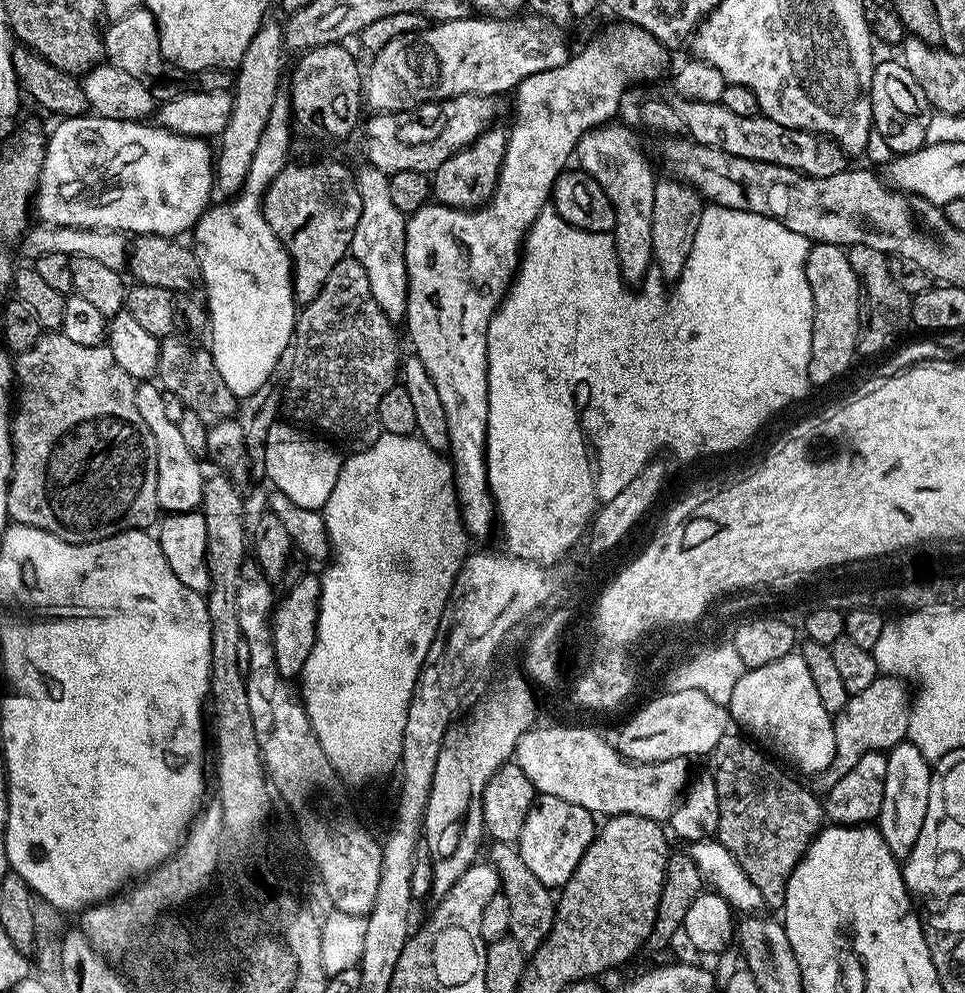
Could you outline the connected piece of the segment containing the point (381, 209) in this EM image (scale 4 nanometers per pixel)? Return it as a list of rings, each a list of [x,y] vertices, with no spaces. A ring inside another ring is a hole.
[[[371,166],[354,176],[358,194],[362,198],[362,214],[354,230],[350,254],[366,270],[370,278],[370,294],[378,306],[394,322],[405,319],[408,311],[408,267],[406,266],[406,216],[390,199],[390,176]]]

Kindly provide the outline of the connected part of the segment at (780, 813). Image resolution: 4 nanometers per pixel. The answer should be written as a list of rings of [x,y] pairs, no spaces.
[[[730,730],[720,741],[714,753],[716,759],[716,789],[718,790],[718,802],[720,803],[720,817],[718,818],[718,830],[716,836],[720,844],[734,854],[738,866],[746,870],[750,882],[762,890],[762,898],[769,909],[783,909],[784,895],[788,886],[788,879],[794,870],[794,866],[804,856],[804,852],[811,846],[812,840],[825,827],[826,817],[821,797],[816,797],[808,788],[803,788],[795,775],[787,776],[781,765],[775,759],[767,760],[755,743],[744,734],[737,734]]]

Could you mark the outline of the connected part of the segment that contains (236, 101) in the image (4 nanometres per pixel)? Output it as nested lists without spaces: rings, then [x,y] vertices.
[[[272,18],[265,19],[254,38],[250,38],[250,46],[246,46],[246,54],[242,54],[242,62],[234,72],[234,91],[232,92],[232,113],[228,119],[226,130],[218,137],[218,151],[214,156],[214,188],[221,197],[231,198],[244,187],[250,174],[250,166],[258,150],[258,138],[262,138],[262,130],[266,130],[266,118],[270,118],[270,106],[274,106],[276,97],[281,95],[280,71],[284,68],[284,30]]]

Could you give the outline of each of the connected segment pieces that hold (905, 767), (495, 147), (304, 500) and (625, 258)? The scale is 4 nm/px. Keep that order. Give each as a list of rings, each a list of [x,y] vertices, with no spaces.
[[[907,738],[887,749],[886,755],[886,790],[882,798],[878,827],[882,838],[886,838],[886,846],[890,846],[893,854],[897,858],[907,858],[910,850],[914,850],[914,842],[918,842],[918,834],[922,834],[922,826],[926,822],[926,806],[930,802],[934,768],[924,757],[922,750],[918,750],[918,746],[914,746]]]
[[[498,127],[485,129],[472,144],[446,158],[446,162],[442,162],[435,172],[431,173],[430,192],[431,195],[436,195],[433,196],[435,203],[444,204],[448,208],[475,210],[491,201],[508,145],[508,132]]]
[[[288,422],[273,425],[266,444],[265,473],[272,479],[271,487],[286,494],[292,504],[302,509],[321,511],[330,498],[330,490],[334,490],[334,482],[338,482],[342,460],[336,457],[334,449],[323,444],[323,439],[311,440],[300,432],[303,431],[299,427]]]
[[[609,122],[585,132],[576,144],[574,160],[579,171],[585,172],[610,198],[616,215],[616,253],[620,263],[620,273],[629,285],[636,286],[645,279],[648,267],[653,267],[652,223],[654,222],[654,190],[658,179],[652,173],[636,136],[624,124]]]

